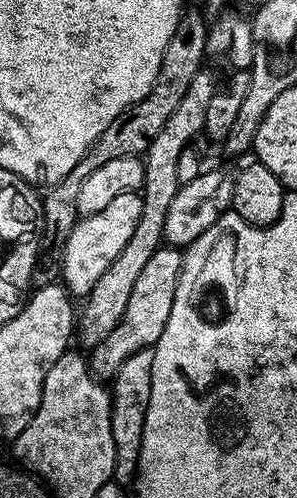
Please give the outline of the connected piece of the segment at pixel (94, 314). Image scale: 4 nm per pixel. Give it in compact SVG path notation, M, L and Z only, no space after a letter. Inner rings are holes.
M144 208L140 212L140 220L136 223L136 228L132 228L132 237L128 239L128 244L124 244L124 249L120 251L120 256L108 264L108 269L104 271L104 276L96 280L92 287L92 292L85 295L83 306L80 306L80 313L76 318L76 342L83 351L89 352L96 344L120 324L124 316L124 308L128 308L128 296L132 292L132 287L136 284L136 279L140 277L140 272L148 265L148 259L152 257L152 252L156 252L163 246L166 236L164 228L165 209L150 210Z

